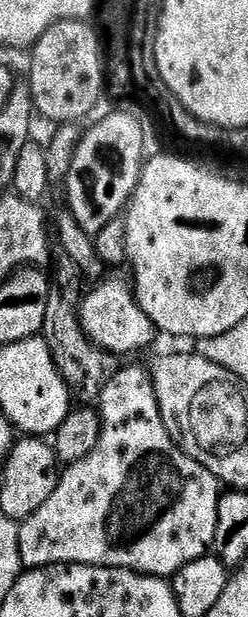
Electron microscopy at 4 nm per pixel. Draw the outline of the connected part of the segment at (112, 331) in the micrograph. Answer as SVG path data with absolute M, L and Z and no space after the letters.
M106 278L100 282L94 283L93 288L84 293L81 302L81 325L83 330L98 344L103 350L114 354L122 354L121 352L141 352L144 348L149 348L153 344L153 339L159 336L158 330L151 322L151 318L147 318L147 314L143 310L143 306L139 306L137 294L133 291L128 283L125 284L121 280L112 280Z

